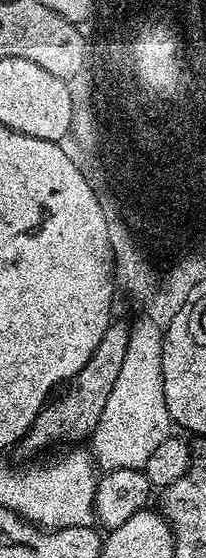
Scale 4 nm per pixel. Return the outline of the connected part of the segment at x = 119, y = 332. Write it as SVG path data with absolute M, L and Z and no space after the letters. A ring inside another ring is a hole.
M114 320L107 327L107 331L103 335L103 339L99 341L99 347L93 352L93 357L77 372L76 377L72 378L71 386L62 395L61 401L46 404L41 412L37 414L33 421L33 427L25 434L23 438L23 446L29 453L37 453L40 449L45 449L48 445L53 445L56 441L73 441L69 443L81 443L84 439L92 438L95 427L99 423L99 415L103 415L103 407L107 407L107 395L111 395L111 387L115 387L115 379L119 379L119 371L123 368L123 355L127 355L127 343L129 342L130 326L124 325L123 322Z

